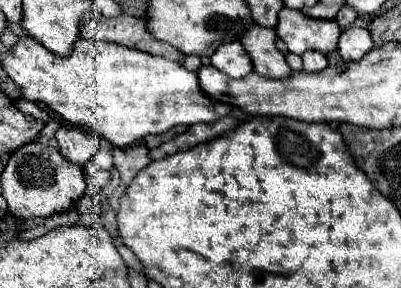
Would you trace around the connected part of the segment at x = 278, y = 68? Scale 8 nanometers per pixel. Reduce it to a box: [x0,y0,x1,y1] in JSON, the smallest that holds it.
[241,25,295,79]

